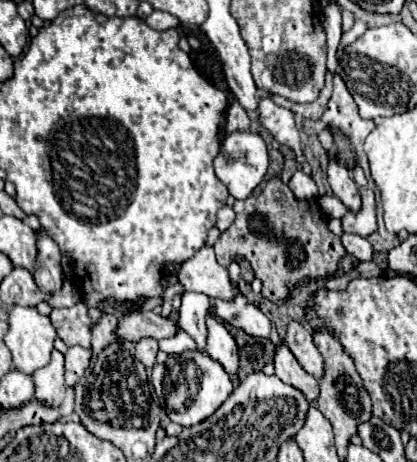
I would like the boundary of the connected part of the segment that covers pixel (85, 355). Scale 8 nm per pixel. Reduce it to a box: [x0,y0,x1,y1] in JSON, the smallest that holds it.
[66,347,90,387]

